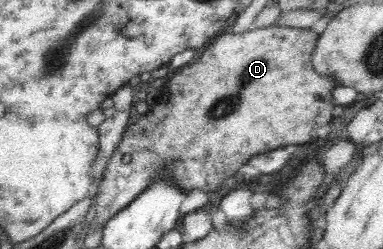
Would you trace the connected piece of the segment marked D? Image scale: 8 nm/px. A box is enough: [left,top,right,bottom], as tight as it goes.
[90,25,337,227]

